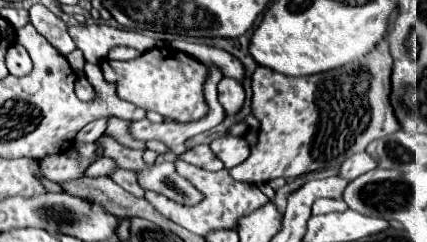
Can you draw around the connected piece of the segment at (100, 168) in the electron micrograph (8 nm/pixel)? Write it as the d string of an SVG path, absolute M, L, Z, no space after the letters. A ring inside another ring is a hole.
M99 158L99 160L95 160L93 164L87 166L87 170L85 170L83 176L99 178L99 176L109 176L109 174L113 174L115 170L119 170L119 166L117 166L117 162L115 162L113 158Z

